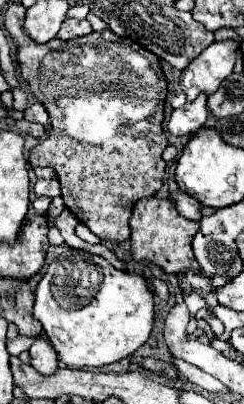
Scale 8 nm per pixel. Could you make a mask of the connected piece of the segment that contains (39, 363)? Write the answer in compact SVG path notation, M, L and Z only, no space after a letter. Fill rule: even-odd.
M44 335L34 339L30 347L30 357L32 357L30 365L44 375L52 375L58 369L58 353L54 351L52 343Z

